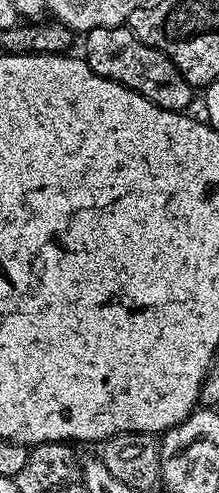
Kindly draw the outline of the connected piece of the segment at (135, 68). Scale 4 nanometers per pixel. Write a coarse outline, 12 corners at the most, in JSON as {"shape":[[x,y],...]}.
{"shape":[[127,26],[90,30],[94,74],[184,112],[193,85]]}

